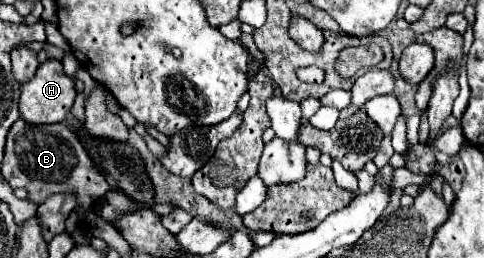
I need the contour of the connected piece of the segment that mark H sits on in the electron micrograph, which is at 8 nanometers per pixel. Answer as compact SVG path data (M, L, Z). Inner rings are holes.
M45 60L39 64L35 76L21 86L21 100L19 100L19 112L21 118L31 124L55 124L65 122L69 118L73 100L77 96L75 82L63 72L63 66L59 60Z

